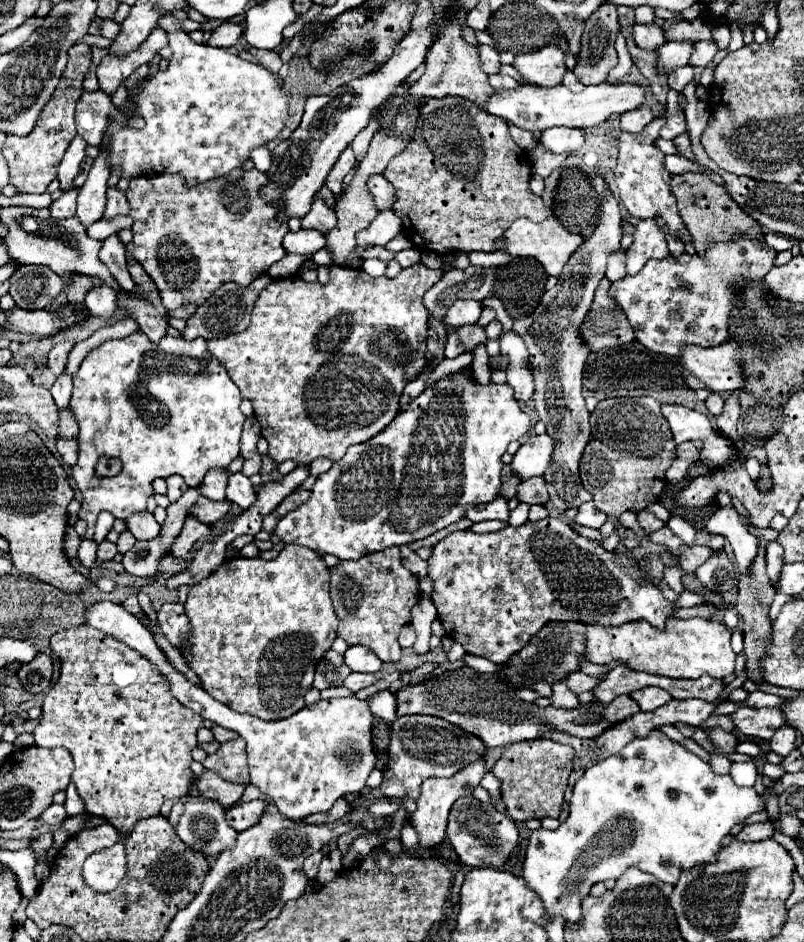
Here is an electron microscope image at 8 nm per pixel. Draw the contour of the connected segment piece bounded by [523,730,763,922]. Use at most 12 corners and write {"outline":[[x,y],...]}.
{"outline":[[661,730],[577,780],[523,878],[581,918],[629,866],[677,884],[761,812]]}

